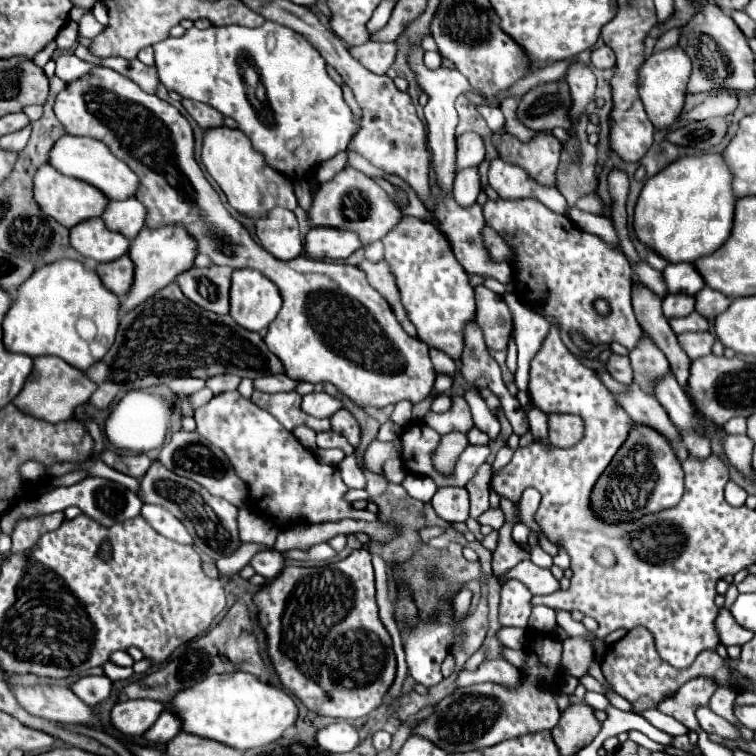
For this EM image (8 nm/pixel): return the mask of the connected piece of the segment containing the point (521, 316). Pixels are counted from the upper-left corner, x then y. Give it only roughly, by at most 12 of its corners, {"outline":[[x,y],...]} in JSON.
{"outline":[[513,292],[505,302],[513,314],[519,348],[517,388],[527,390],[529,364],[549,334],[549,322]]}

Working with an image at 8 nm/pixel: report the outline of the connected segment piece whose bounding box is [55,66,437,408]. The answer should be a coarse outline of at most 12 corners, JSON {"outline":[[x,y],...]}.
{"outline":[[97,66],[55,114],[141,178],[149,228],[283,298],[265,344],[357,406],[437,372],[357,266],[277,260],[227,212],[175,106]]}

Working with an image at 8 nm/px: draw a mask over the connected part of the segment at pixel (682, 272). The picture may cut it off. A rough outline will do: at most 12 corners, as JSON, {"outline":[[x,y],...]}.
{"outline":[[693,264],[663,270],[669,292],[697,294],[705,280]]}

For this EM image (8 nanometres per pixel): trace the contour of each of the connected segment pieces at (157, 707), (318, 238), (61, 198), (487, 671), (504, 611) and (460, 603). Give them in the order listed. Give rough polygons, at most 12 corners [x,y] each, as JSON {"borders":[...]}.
{"borders":[[[155,700],[119,702],[111,720],[125,736],[141,736],[165,704]],[[313,228],[305,250],[311,256],[349,258],[363,248],[343,228]],[[51,164],[35,174],[35,200],[73,228],[101,216],[109,198]],[[485,660],[463,670],[457,686],[519,684],[519,670],[505,660]],[[519,580],[501,590],[503,626],[527,628],[531,592]],[[461,588],[455,598],[455,610],[463,616],[471,604],[473,592]]]}

